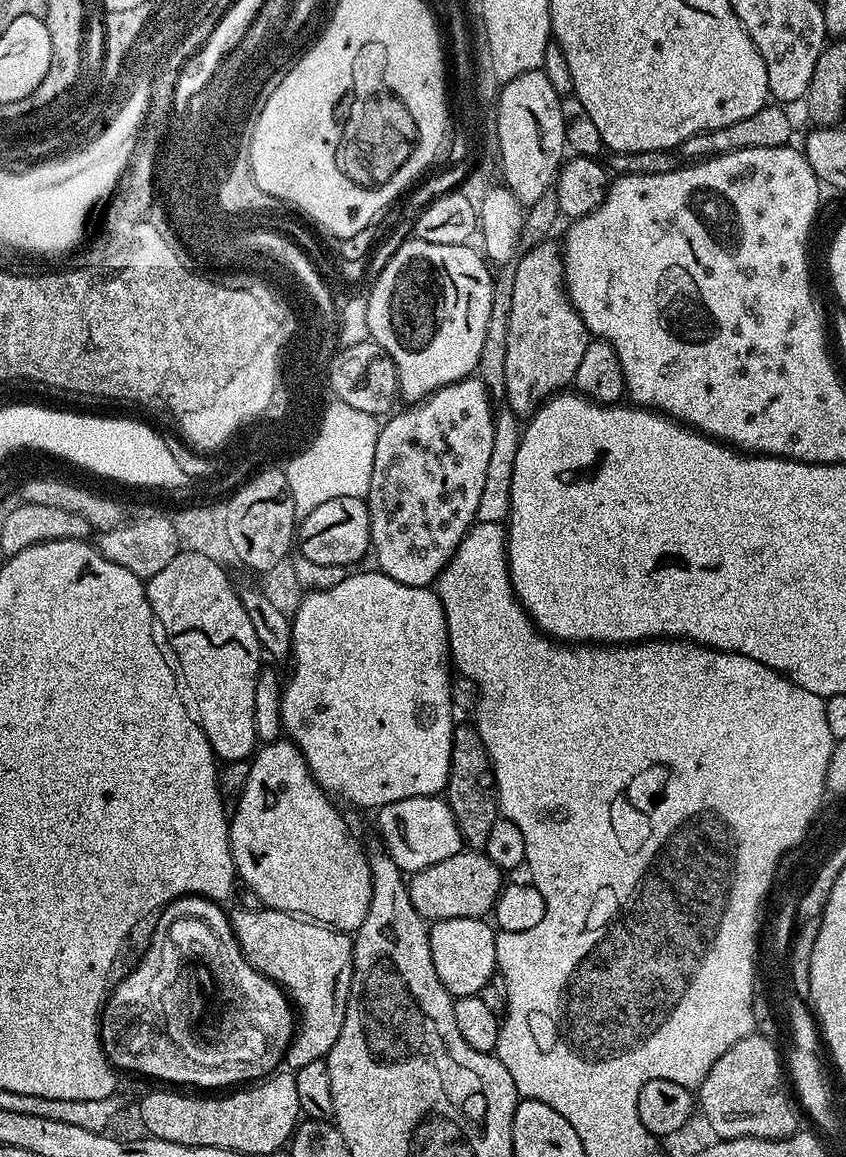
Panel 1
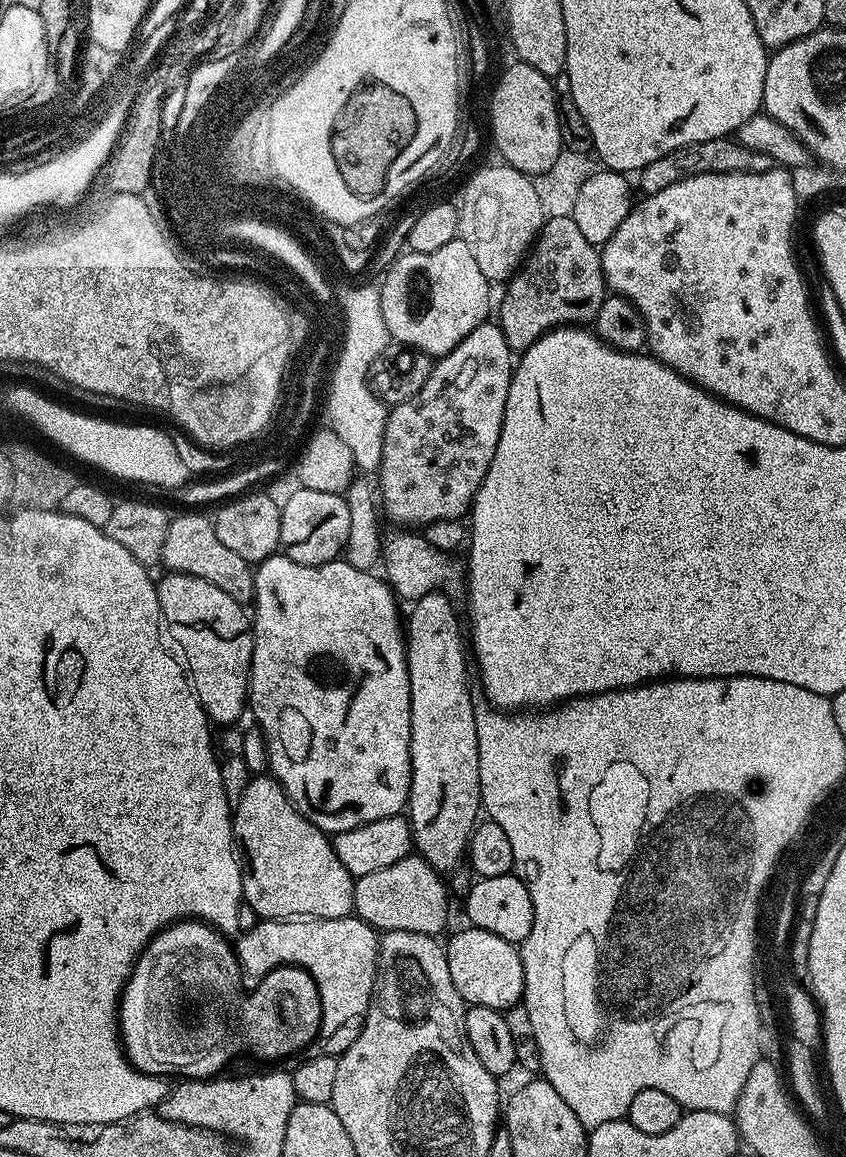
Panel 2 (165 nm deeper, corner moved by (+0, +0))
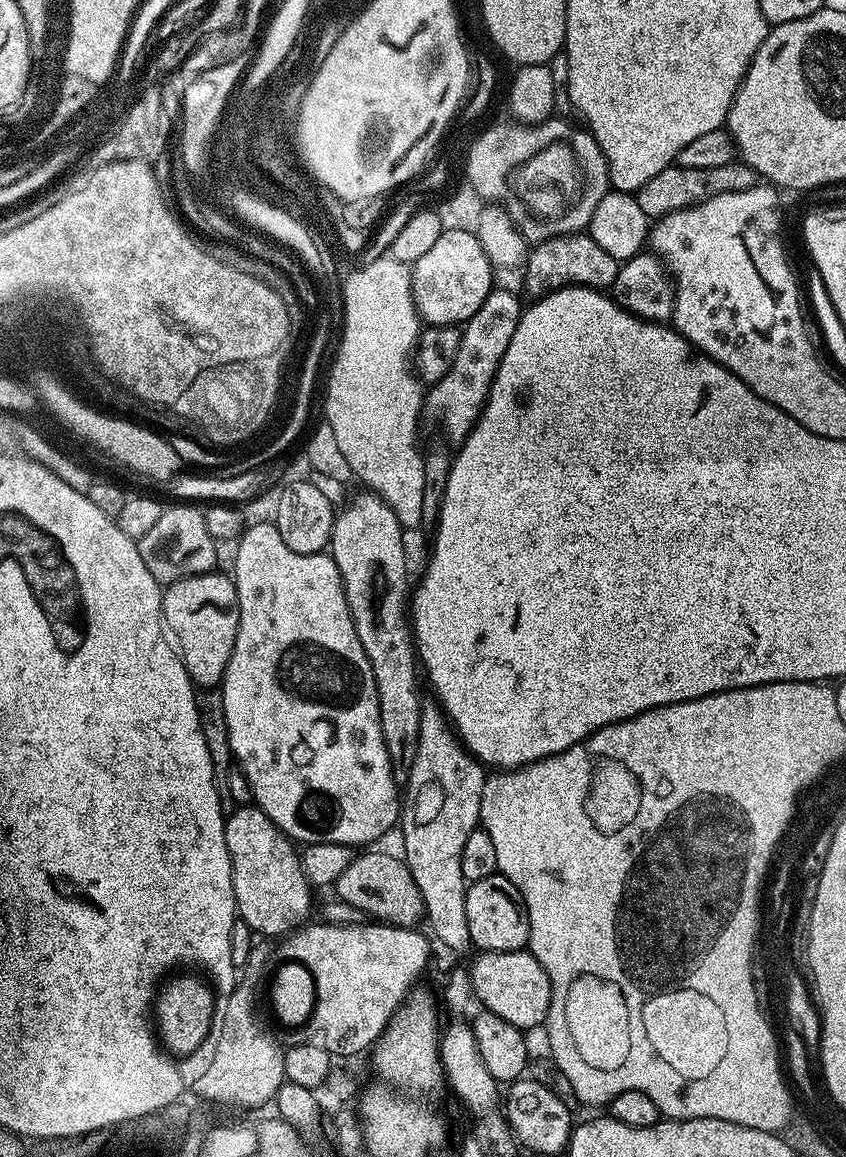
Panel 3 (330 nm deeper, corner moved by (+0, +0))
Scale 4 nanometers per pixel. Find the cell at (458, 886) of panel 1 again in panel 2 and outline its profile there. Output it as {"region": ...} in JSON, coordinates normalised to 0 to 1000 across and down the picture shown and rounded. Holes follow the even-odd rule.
{"region":[[[485,738],[466,745],[466,748],[456,748],[456,752],[420,758],[416,784],[420,791],[450,806],[485,804],[489,807],[519,810],[530,799],[532,779],[531,765],[520,761],[524,761],[521,755],[509,750],[495,738]]]}

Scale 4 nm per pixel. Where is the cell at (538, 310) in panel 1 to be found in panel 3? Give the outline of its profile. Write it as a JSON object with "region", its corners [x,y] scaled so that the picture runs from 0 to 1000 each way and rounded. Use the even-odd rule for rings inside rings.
{"region":[[[658,202],[654,207],[643,207],[642,210],[632,212],[623,219],[619,232],[619,249],[625,252],[625,257],[637,258],[648,252],[658,252],[662,249],[684,247],[687,249],[703,249],[706,251],[722,250],[726,240],[730,237],[733,228],[707,209],[702,209],[694,202]]]}

